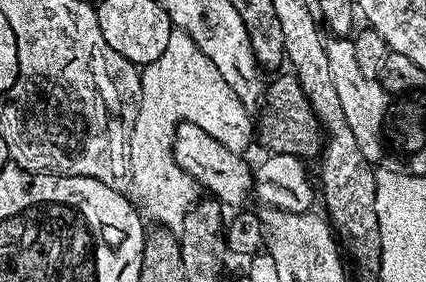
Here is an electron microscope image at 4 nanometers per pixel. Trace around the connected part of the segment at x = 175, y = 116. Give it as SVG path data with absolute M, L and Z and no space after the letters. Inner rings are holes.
M175 29L170 35L168 40L168 48L164 48L164 52L160 56L160 60L156 60L152 64L148 64L141 71L142 75L142 99L140 100L140 110L139 115L136 116L135 127L132 128L130 133L130 174L131 180L127 189L128 197L133 203L135 210L138 211L138 214L141 215L143 221L150 223L165 229L168 229L172 232L179 231L179 228L185 218L185 214L194 204L199 201L200 198L200 187L194 178L188 176L180 164L176 164L174 159L174 131L178 129L179 125L183 122L191 122L196 124L200 128L204 128L204 132L208 132L208 136L212 136L216 140L220 140L220 144L224 144L228 149L235 152L246 152L246 149L250 146L250 138L255 137L256 134L256 122L252 117L250 118L251 111L248 109L245 104L238 99L236 92L232 92L232 88L228 88L228 83L224 80L224 76L220 76L220 72L216 72L216 64L212 64L212 60L208 56L204 56L204 52L200 52L200 48L193 42L188 35L186 35L182 30Z

